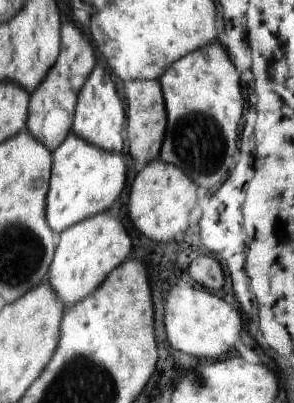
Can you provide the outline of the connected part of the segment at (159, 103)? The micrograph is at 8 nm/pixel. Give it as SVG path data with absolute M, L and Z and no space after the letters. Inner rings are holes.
M128 80L124 82L127 96L127 120L124 122L124 136L129 139L130 154L135 159L135 168L141 170L151 161L160 158L160 150L167 128L165 99L160 82L155 80Z

